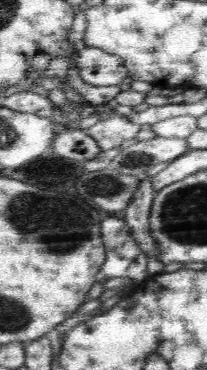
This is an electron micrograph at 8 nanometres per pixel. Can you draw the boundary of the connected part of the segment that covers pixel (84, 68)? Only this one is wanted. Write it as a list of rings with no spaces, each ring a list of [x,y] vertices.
[[[86,46],[76,63],[79,76],[91,86],[117,86],[128,76],[122,60],[97,47]]]

